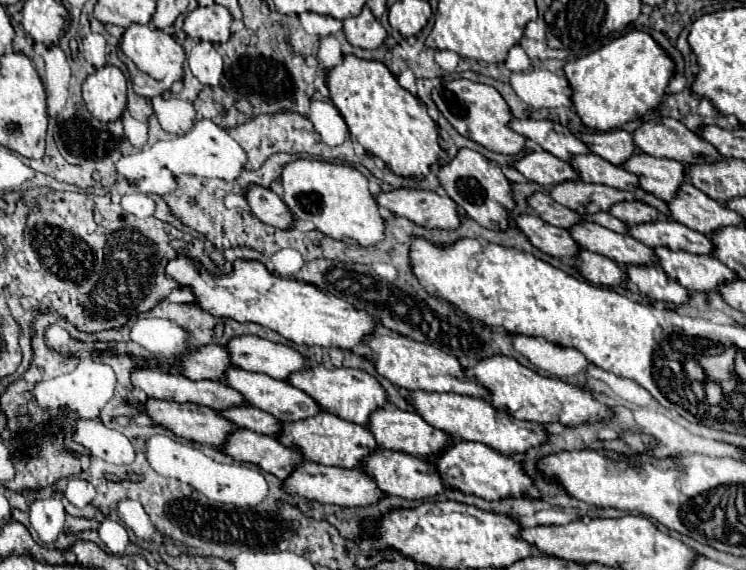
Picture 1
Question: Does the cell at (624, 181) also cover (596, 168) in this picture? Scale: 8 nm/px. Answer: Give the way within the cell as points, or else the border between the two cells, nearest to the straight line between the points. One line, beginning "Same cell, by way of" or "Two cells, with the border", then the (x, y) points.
Same cell, by way of (608, 174)

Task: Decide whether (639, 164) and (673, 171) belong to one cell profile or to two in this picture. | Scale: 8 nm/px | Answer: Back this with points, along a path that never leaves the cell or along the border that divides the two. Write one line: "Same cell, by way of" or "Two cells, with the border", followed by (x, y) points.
Same cell, by way of (667, 165)

